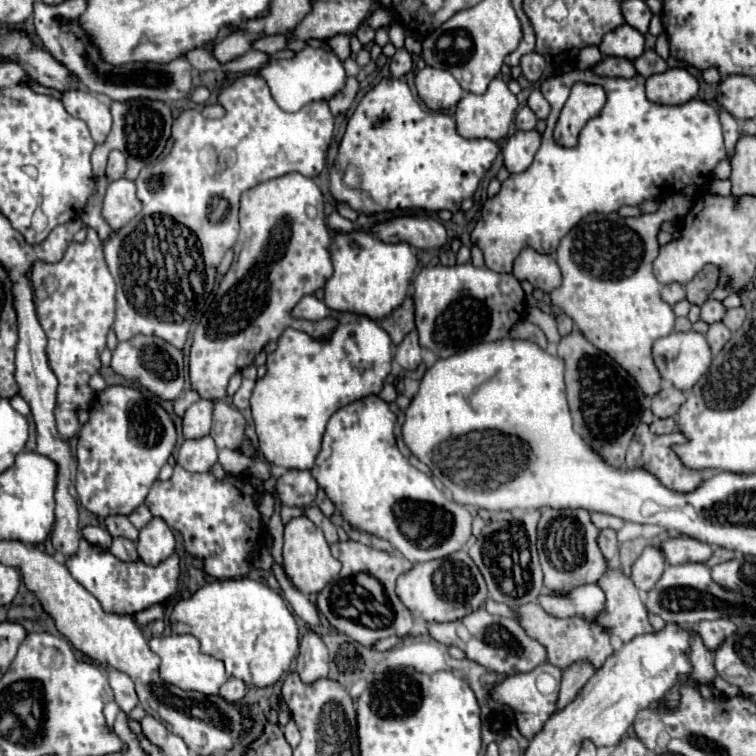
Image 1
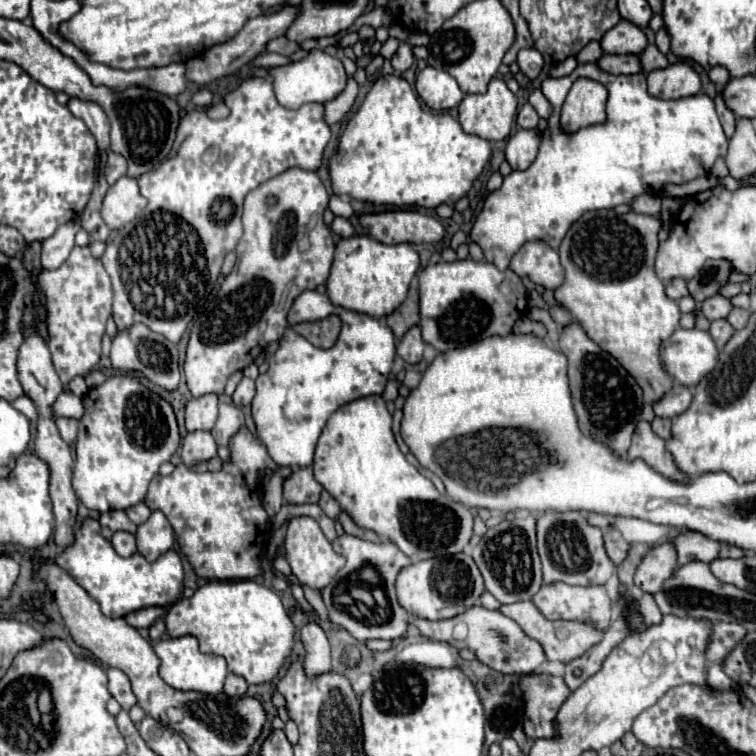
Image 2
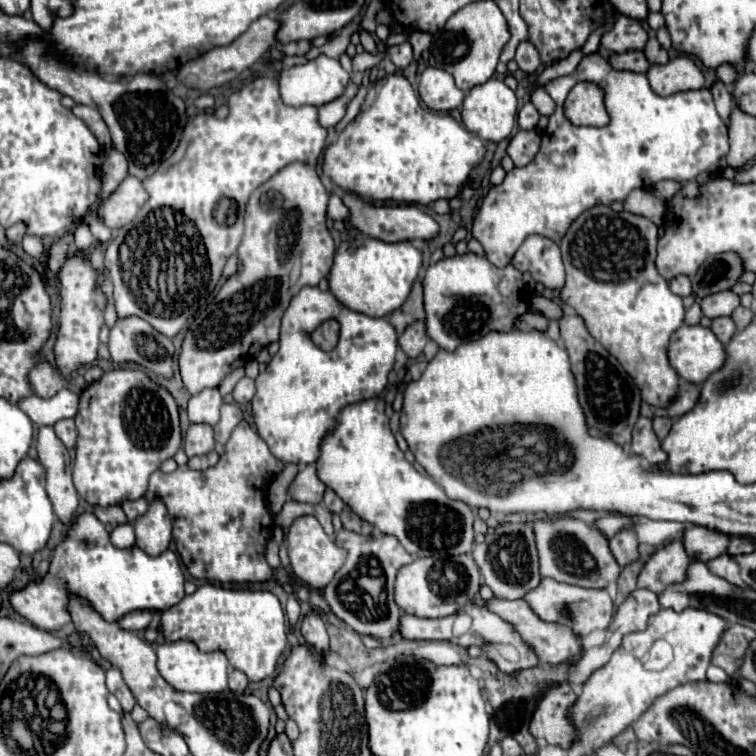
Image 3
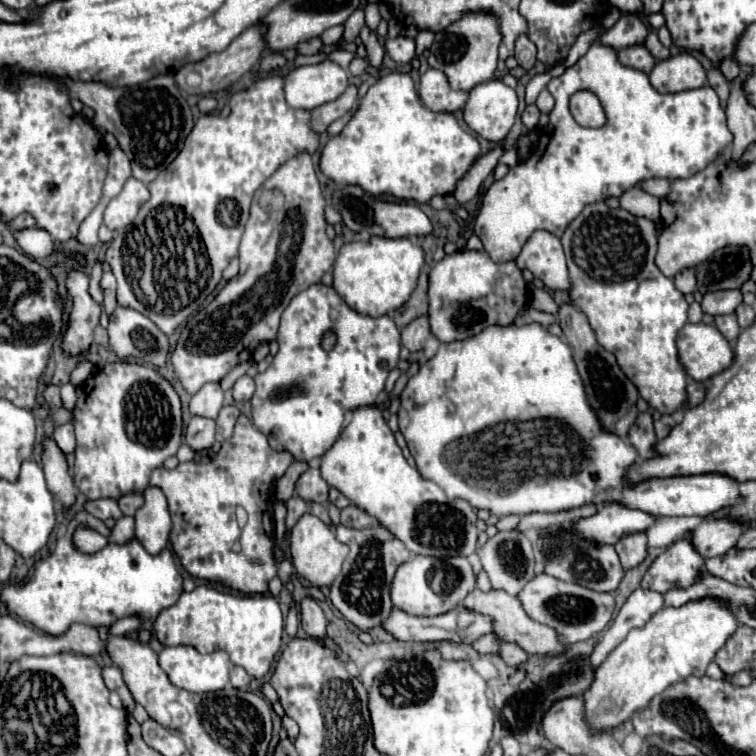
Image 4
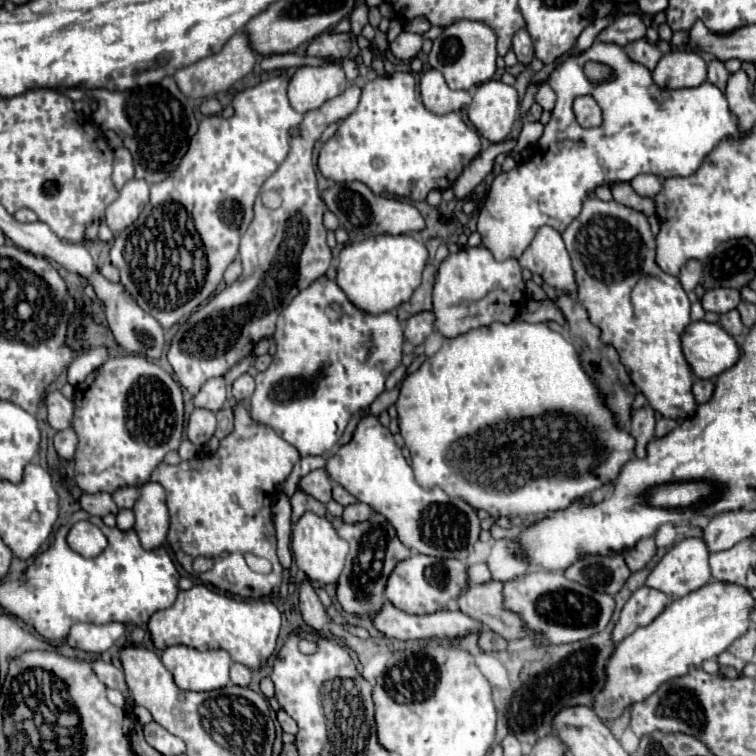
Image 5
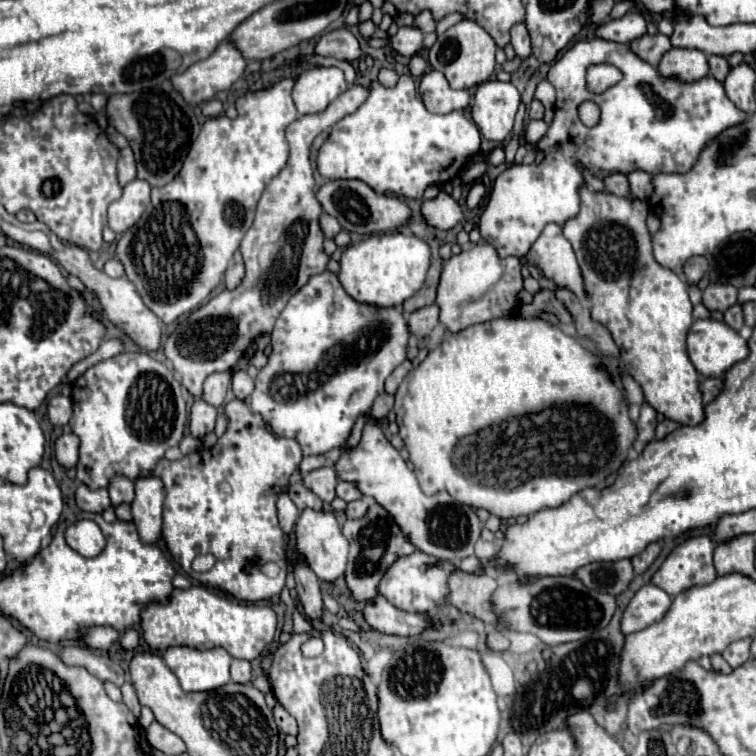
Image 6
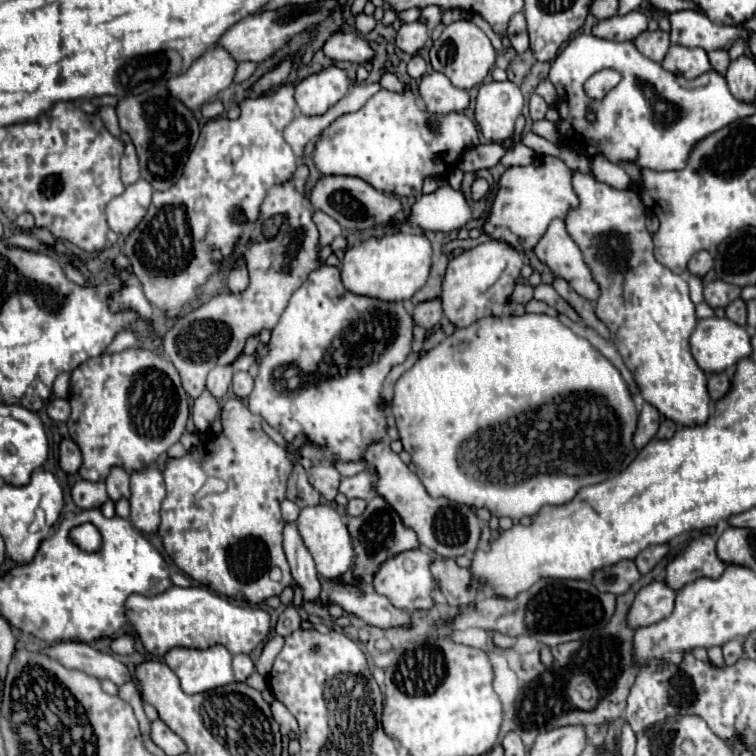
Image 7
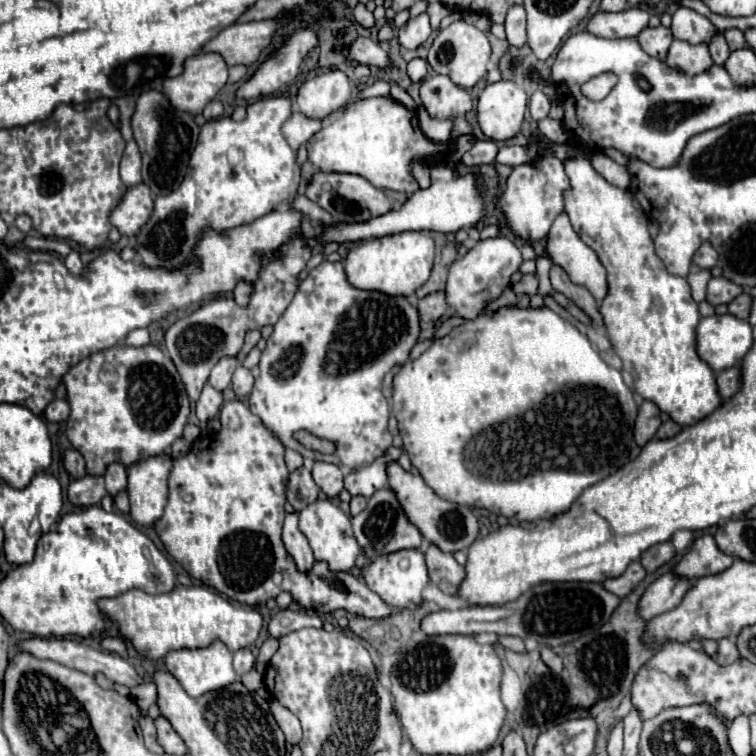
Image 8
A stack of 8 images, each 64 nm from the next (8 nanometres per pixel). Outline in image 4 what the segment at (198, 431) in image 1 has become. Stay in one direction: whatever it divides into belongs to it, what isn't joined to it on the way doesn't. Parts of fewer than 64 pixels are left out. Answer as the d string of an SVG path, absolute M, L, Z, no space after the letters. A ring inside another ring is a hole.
M208 382L204 384L190 402L190 412L194 416L206 416L206 418L216 418L224 402L224 392L218 382Z

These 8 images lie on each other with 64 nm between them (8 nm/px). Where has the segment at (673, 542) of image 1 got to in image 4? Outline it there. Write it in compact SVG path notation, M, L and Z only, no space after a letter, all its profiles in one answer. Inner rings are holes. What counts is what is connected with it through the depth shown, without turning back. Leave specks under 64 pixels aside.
M732 518L708 520L692 532L692 542L704 558L720 556L736 546L736 540L740 540L746 528L748 524Z

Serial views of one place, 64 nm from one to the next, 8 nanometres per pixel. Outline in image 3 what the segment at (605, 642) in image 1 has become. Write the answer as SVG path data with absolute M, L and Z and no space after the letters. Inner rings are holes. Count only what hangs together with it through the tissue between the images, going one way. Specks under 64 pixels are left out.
M492 596L490 600L474 598L472 604L480 606L480 608L488 608L490 612L496 612L504 622L512 624L512 628L516 628L516 632L522 636L522 640L528 644L528 648L532 648L532 652L536 652L536 656L538 656L540 662L560 664L560 662L572 658L574 654L578 654L578 650L582 648L578 636L576 636L570 628L566 628L566 626L562 626L562 624L542 622L542 620L530 610L530 606L528 606L524 600L500 600L500 598Z

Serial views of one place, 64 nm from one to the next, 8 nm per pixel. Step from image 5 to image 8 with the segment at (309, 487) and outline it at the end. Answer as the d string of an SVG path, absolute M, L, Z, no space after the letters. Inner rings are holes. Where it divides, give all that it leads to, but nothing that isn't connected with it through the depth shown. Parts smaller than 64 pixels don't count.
M314 462L312 476L314 476L314 482L320 486L320 490L328 498L336 498L340 494L340 490L344 488L344 482L342 482L344 480L344 472L336 464Z

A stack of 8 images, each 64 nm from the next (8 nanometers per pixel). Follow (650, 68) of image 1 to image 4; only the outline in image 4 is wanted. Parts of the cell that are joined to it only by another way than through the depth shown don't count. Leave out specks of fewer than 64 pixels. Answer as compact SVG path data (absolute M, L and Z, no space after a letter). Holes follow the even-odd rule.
M650 32L648 36L646 36L646 40L644 40L644 46L658 58L658 60L664 60L664 58L668 58L670 56L670 52L668 52L668 48L664 48L662 44L660 44L660 40L658 40L658 34L656 32Z

